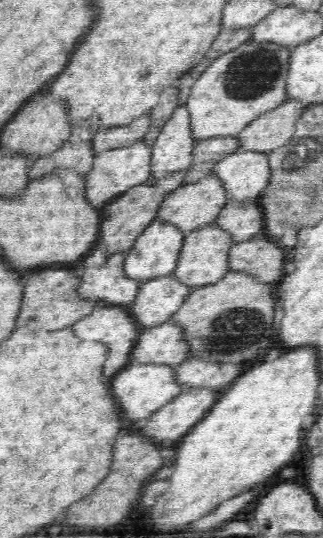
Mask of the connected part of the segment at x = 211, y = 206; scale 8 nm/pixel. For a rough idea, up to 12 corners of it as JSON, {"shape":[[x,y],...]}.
{"shape":[[211,173],[183,183],[155,220],[187,234],[213,222],[228,200]]}

